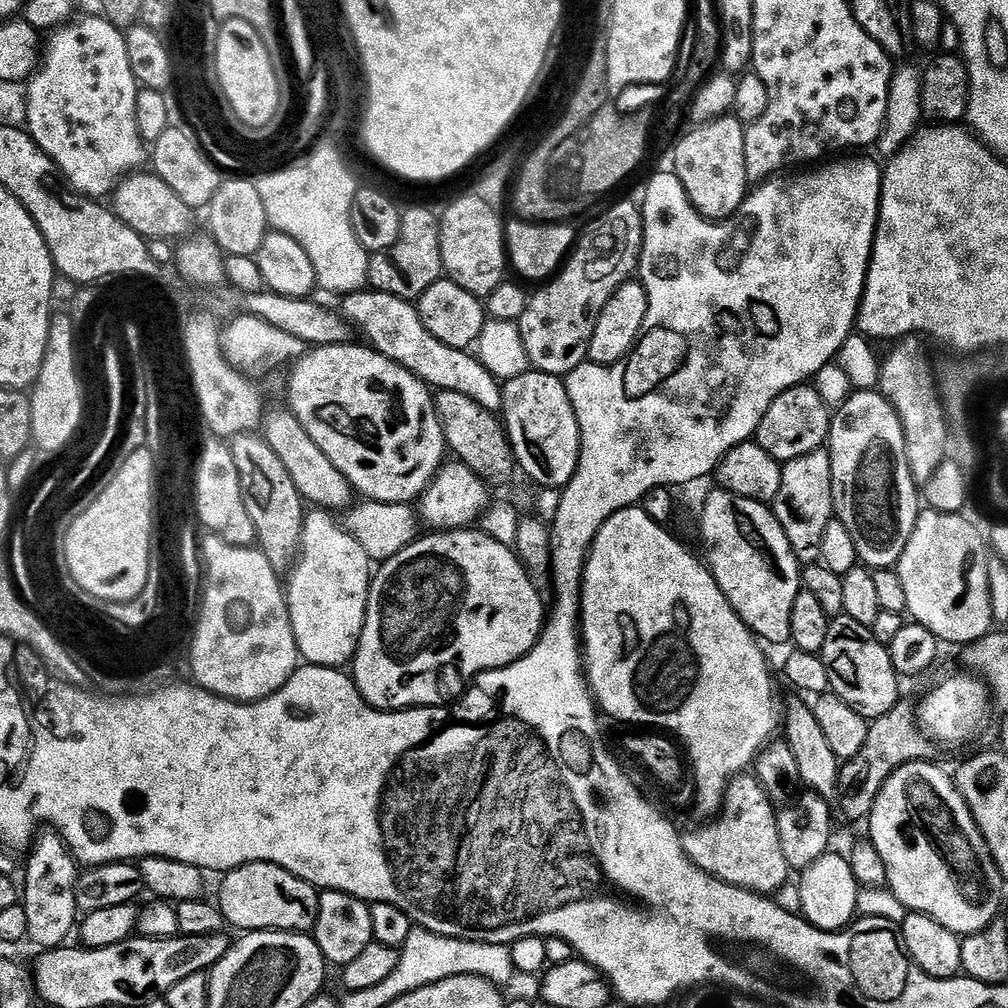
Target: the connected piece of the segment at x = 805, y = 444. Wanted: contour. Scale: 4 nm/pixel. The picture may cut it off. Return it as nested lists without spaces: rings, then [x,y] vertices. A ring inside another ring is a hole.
[[[802,383],[782,393],[772,403],[770,410],[766,410],[762,422],[756,427],[754,440],[762,446],[762,450],[766,450],[766,454],[778,461],[787,462],[821,451],[828,443],[831,424],[830,409],[822,402],[818,390],[815,386]]]

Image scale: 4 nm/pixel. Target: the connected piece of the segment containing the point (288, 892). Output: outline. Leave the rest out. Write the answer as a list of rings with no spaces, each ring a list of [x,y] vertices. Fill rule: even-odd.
[[[243,864],[223,877],[218,907],[225,921],[241,933],[302,932],[311,933],[318,922],[320,892],[293,872],[276,864]]]

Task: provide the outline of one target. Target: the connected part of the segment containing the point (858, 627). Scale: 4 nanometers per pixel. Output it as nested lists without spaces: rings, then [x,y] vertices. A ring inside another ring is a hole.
[[[845,615],[835,617],[828,625],[826,646],[822,646],[818,655],[824,659],[826,674],[830,674],[831,695],[842,698],[846,706],[858,710],[864,720],[878,720],[901,702],[902,680],[894,670],[894,662],[890,662],[888,645],[878,642],[872,629],[862,626],[862,622],[854,622],[854,618]]]

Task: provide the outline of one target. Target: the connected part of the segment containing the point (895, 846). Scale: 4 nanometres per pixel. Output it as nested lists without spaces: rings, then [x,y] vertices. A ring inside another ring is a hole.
[[[927,760],[910,761],[894,770],[885,780],[876,801],[872,814],[866,821],[867,835],[872,844],[882,854],[882,862],[886,862],[888,875],[887,887],[902,902],[909,913],[920,912],[924,916],[934,918],[946,930],[955,932],[957,936],[978,935],[986,931],[1001,915],[1002,908],[994,908],[993,912],[976,912],[976,908],[966,906],[966,902],[958,896],[954,884],[950,880],[958,880],[954,870],[934,848],[934,842],[928,830],[922,824],[922,818],[914,816],[912,808],[954,808],[956,818],[964,830],[976,840],[976,846],[982,846],[984,840],[980,827],[976,825],[968,804],[956,788],[955,779],[948,776],[935,762]]]

